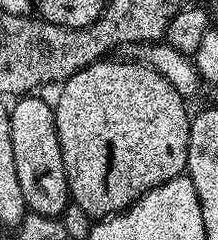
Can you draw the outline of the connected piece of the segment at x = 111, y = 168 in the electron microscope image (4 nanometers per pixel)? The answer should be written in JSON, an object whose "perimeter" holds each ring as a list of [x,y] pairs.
{"perimeter":[[[128,61],[129,63],[109,62],[93,63],[90,67],[76,71],[70,79],[60,84],[58,91],[61,92],[58,93],[57,99],[55,98],[55,106],[53,108],[57,136],[63,153],[63,169],[67,173],[69,198],[79,205],[79,209],[83,209],[83,213],[87,213],[95,221],[108,219],[110,215],[120,215],[121,212],[139,202],[151,189],[161,187],[167,181],[178,178],[187,168],[187,153],[189,152],[191,111],[185,108],[188,107],[187,100],[177,92],[175,85],[171,85],[171,81],[167,81],[167,77],[155,73],[155,69],[151,69],[145,63],[136,61]]]}

